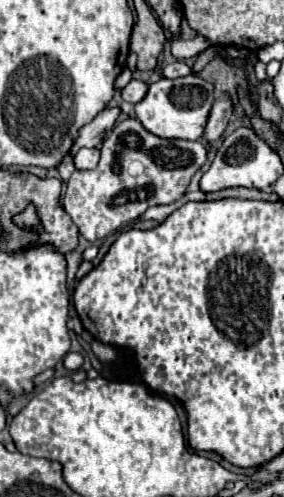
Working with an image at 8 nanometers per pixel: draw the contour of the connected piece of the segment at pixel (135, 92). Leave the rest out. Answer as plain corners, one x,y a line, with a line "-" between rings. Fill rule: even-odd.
130,80
130,82
122,88
122,98
124,98
126,102
136,104
136,102
140,102
140,100
146,96
146,92
148,92
148,84
144,84
144,82
140,82
140,80

